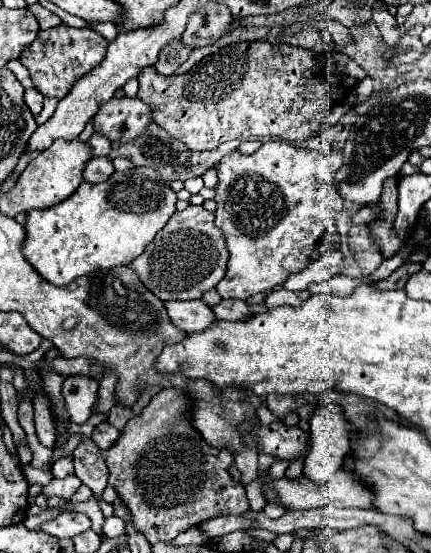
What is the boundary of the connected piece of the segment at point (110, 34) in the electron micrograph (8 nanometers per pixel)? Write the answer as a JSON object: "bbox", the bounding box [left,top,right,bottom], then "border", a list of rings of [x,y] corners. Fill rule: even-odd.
{"bbox":[89,23,119,42],"border":[[[90,23],[89,25],[93,30],[103,35],[108,42],[114,41],[119,34],[119,29],[113,23]]]}

